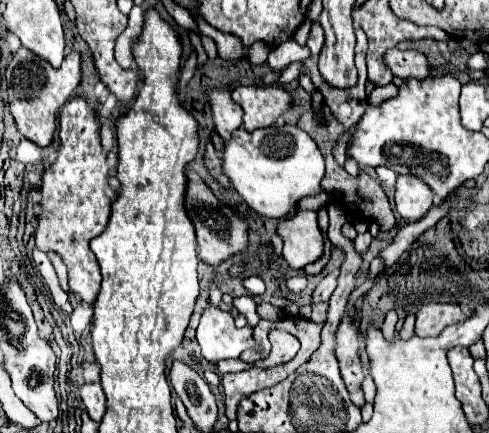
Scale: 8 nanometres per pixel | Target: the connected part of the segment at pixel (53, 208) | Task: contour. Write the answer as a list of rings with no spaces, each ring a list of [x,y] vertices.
[[[83,96],[69,100],[61,108],[59,138],[59,158],[47,166],[41,182],[41,204],[45,210],[37,218],[39,226],[35,242],[41,252],[55,252],[61,256],[67,266],[69,288],[79,300],[93,304],[93,296],[97,296],[97,288],[101,284],[101,272],[97,268],[97,258],[89,250],[89,242],[105,230],[111,214],[111,202],[117,198],[117,192],[107,184],[107,152],[101,148],[97,118]]]

